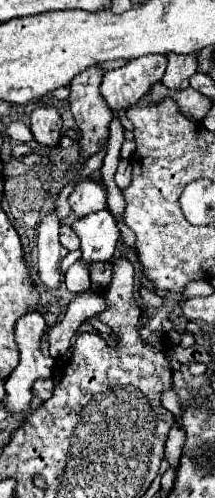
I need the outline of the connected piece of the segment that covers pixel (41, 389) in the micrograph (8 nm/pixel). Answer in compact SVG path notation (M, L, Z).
M35 380L33 384L33 396L47 400L53 394L53 380Z

